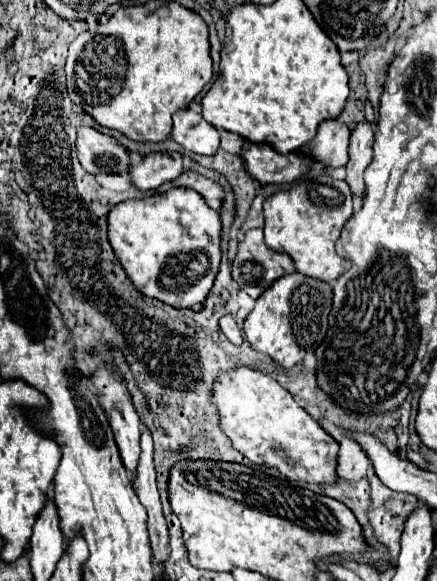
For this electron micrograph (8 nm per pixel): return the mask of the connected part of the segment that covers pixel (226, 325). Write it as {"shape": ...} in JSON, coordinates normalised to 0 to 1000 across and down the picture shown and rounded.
{"shape":[[[531,542],[503,546],[499,559],[503,559],[508,573],[522,580],[522,587],[531,587],[535,594],[554,594],[554,573],[549,573],[549,566],[545,566],[545,559],[540,559],[540,552],[535,552]]]}

